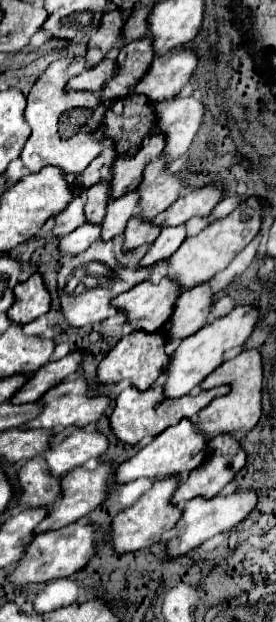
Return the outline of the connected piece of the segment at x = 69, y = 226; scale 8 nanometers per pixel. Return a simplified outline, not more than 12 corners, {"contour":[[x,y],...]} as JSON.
{"contour":[[76,197],[56,217],[54,237],[84,223],[84,199]]}

